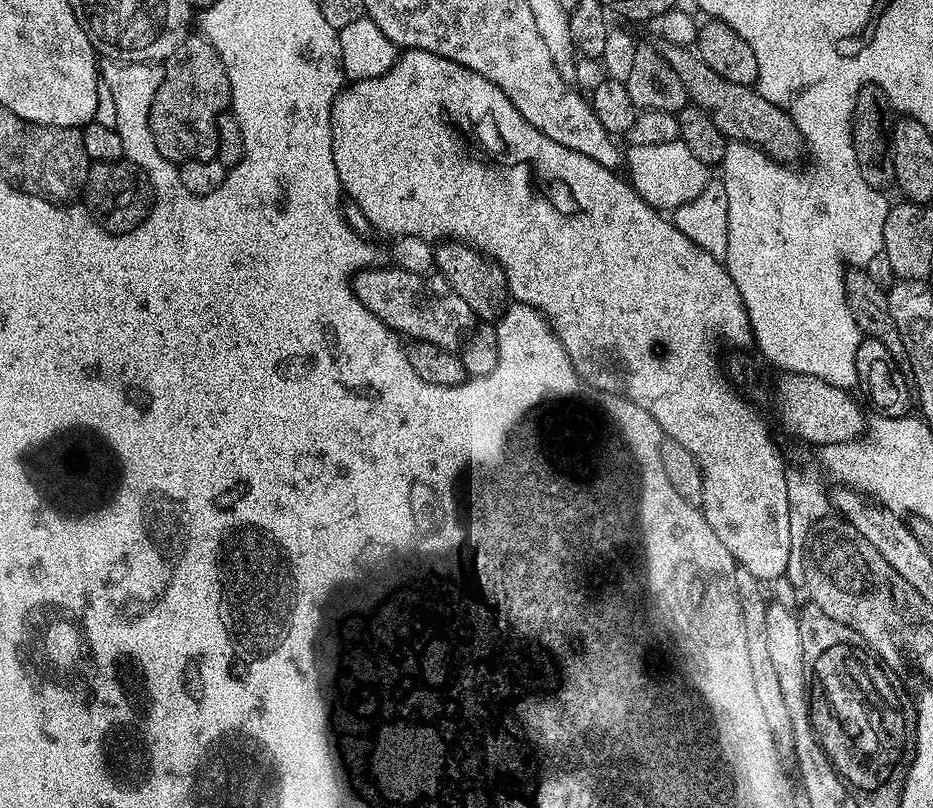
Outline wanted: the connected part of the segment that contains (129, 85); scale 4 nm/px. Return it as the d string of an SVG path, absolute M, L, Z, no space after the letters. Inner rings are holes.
M119 62L105 63L102 68L102 80L108 84L114 96L115 109L117 110L116 133L122 138L126 146L130 146L131 163L139 166L148 183L152 186L154 203L164 208L164 200L193 200L196 196L182 186L180 170L172 161L162 158L158 146L154 146L150 134L150 106L154 102L154 94L158 94L162 68L159 63L147 64L122 64Z

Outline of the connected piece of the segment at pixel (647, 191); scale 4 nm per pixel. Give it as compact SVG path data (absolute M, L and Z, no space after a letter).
M680 140L674 142L662 142L662 146L631 146L626 152L626 168L632 174L630 175L630 183L637 192L643 196L647 204L651 204L657 210L674 210L678 206L682 206L686 202L690 202L694 198L698 198L698 194L702 194L702 190L710 183L709 165L698 162L698 158L694 158L694 154L690 154L690 150L686 150L686 146Z

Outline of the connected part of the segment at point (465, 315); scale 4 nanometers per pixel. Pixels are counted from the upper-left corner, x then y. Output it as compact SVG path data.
M395 266L380 267L365 268L364 271L357 272L351 279L352 293L357 296L364 306L369 308L375 316L379 316L387 328L392 329L401 337L407 338L409 336L409 341L430 342L446 352L456 352L463 349L466 341L473 333L474 315L471 306L452 291L444 277L440 274L419 276L413 272L407 272L405 268Z

